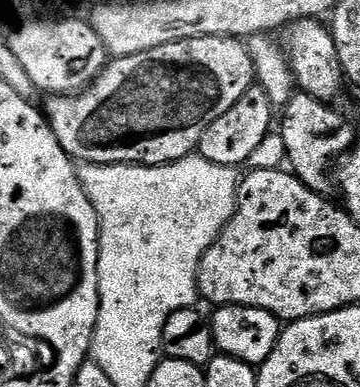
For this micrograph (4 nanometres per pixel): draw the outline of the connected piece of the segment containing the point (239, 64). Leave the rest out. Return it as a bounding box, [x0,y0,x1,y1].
[43,37,255,165]

